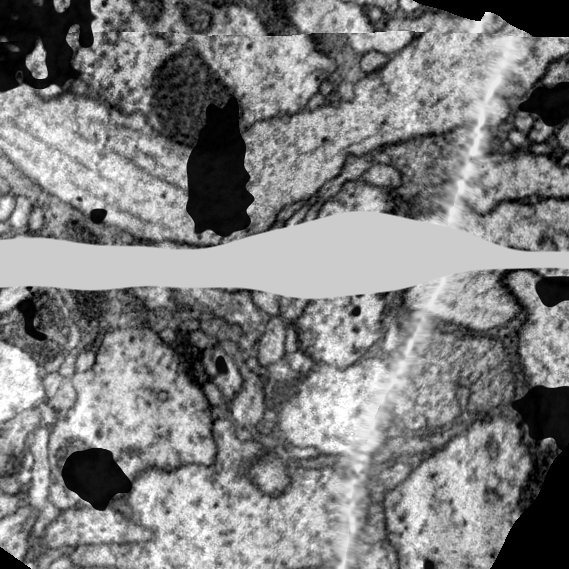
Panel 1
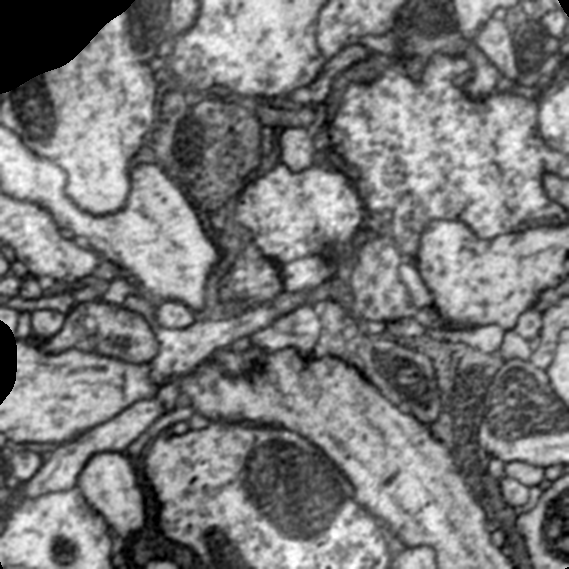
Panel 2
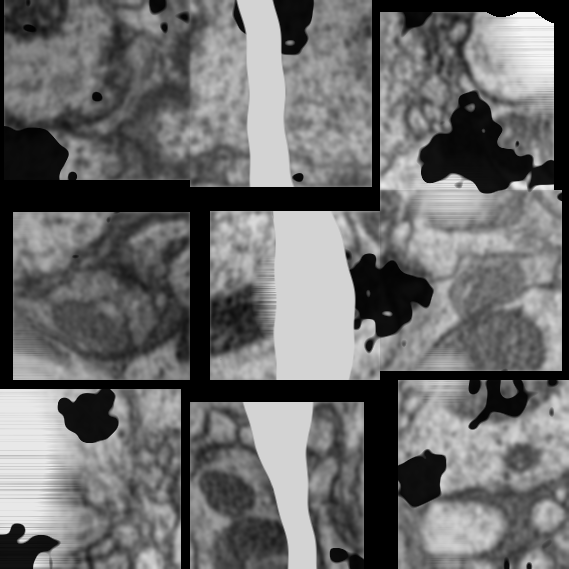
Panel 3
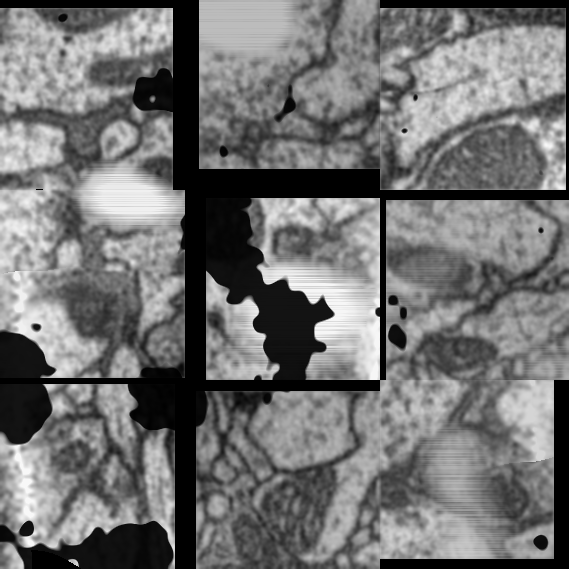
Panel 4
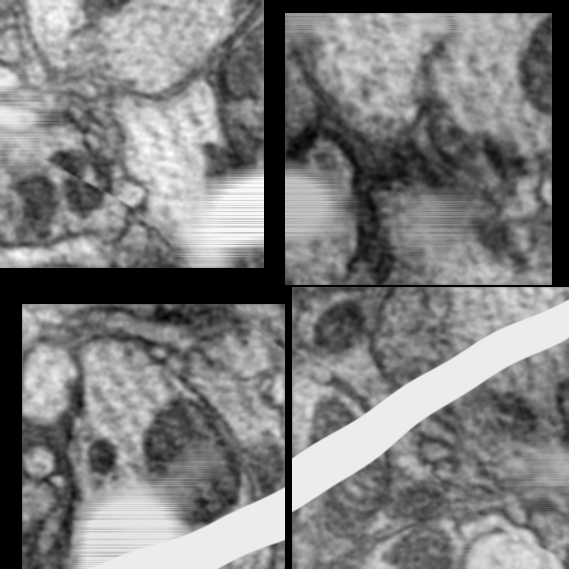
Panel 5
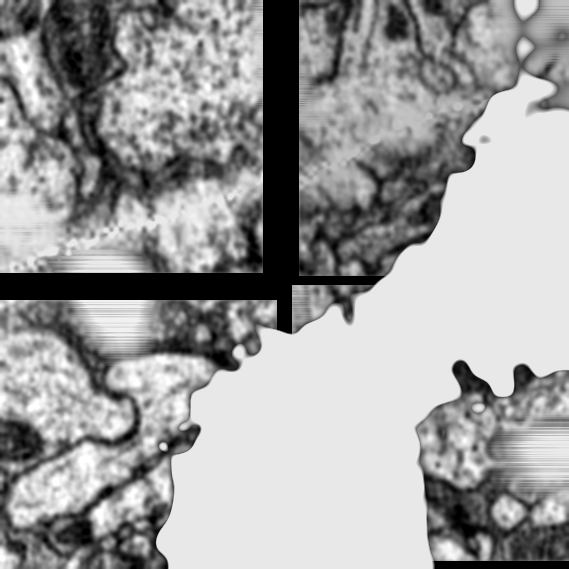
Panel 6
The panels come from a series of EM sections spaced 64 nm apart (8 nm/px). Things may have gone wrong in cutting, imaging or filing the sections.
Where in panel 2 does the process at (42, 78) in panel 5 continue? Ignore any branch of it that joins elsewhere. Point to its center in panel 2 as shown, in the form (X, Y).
(30, 289)

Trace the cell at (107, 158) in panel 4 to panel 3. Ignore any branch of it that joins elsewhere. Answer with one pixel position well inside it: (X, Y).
(546, 516)

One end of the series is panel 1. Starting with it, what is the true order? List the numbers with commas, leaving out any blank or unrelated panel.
1, 6, 2, 4, 5, 3

